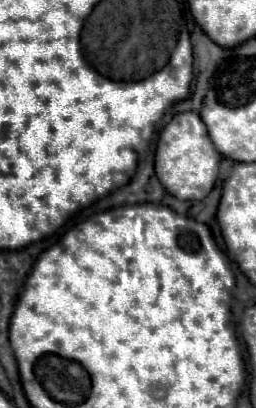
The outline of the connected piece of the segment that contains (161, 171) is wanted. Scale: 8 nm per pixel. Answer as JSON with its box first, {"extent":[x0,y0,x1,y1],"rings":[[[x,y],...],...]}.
{"extent":[155,112,221,200],"rings":[[[181,112],[171,118],[171,122],[163,128],[157,152],[155,152],[155,172],[159,182],[165,186],[169,194],[173,194],[179,200],[203,200],[219,172],[219,160],[221,154],[213,148],[213,142],[209,140],[207,128],[201,122],[197,112]]]}

